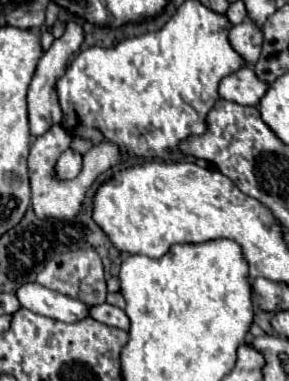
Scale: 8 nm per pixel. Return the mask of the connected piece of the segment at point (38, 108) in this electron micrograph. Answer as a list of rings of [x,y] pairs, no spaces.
[[[67,22],[63,36],[57,38],[51,44],[51,48],[41,56],[41,60],[37,64],[37,70],[35,70],[35,76],[33,76],[33,82],[29,86],[29,94],[27,94],[27,102],[29,102],[29,126],[31,126],[31,134],[33,136],[45,134],[53,124],[59,124],[63,120],[61,106],[57,102],[55,84],[57,84],[57,78],[61,78],[61,74],[65,74],[69,58],[81,48],[83,40],[85,40],[85,30],[79,24],[75,24],[75,22]]]

